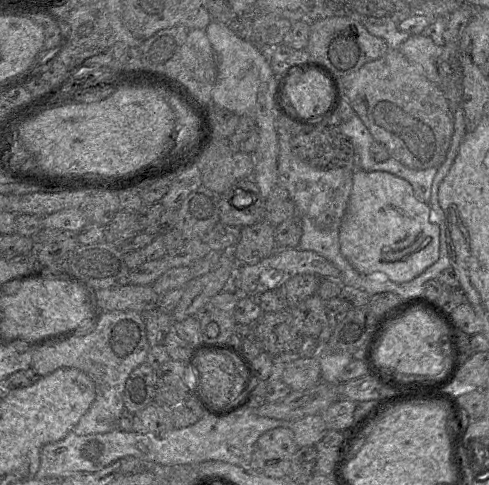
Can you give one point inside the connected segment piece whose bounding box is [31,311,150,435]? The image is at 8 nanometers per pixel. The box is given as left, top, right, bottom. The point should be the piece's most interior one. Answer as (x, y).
(118, 343)

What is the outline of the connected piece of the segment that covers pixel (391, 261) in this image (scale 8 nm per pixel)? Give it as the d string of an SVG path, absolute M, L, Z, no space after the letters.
M354 172L348 206L338 230L341 253L364 275L383 273L390 281L406 283L439 259L440 226L429 204L416 197L408 181L389 172Z

